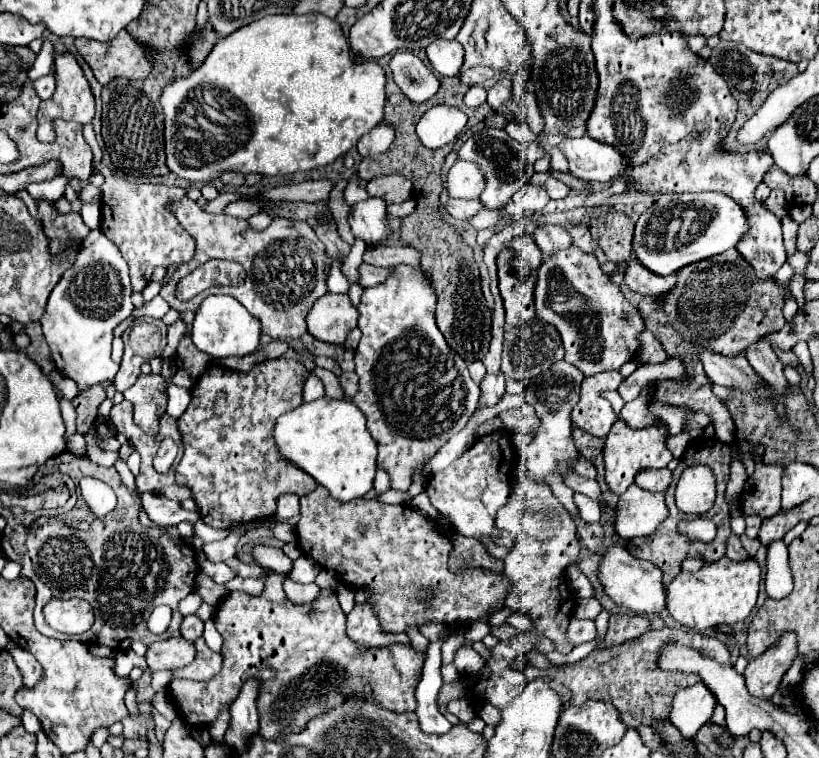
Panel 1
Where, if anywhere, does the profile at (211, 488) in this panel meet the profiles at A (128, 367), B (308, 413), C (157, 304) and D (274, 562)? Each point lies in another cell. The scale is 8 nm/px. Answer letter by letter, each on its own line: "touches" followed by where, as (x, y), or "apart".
A: apart
B: touches (279, 453)
C: apart
D: apart

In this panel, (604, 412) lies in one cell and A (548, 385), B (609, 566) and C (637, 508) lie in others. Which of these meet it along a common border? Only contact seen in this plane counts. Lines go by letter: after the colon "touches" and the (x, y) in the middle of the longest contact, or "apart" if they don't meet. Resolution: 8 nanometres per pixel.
A: touches (577, 403)
B: apart
C: apart

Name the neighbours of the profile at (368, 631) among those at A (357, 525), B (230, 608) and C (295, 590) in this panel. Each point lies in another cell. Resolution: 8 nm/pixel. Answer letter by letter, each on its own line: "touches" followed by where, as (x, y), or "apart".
A: touches (378, 620)
B: touches (366, 646)
C: apart

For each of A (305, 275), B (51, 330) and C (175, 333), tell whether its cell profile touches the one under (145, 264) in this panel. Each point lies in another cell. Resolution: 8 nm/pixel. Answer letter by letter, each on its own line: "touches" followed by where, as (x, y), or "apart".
A: touches (184, 229)
B: touches (121, 256)
C: apart

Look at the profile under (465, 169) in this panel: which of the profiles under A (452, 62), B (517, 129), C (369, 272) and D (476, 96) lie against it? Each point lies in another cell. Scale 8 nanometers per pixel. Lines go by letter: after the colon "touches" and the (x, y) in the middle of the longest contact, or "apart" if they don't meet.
A: apart
B: apart
C: apart
D: apart

